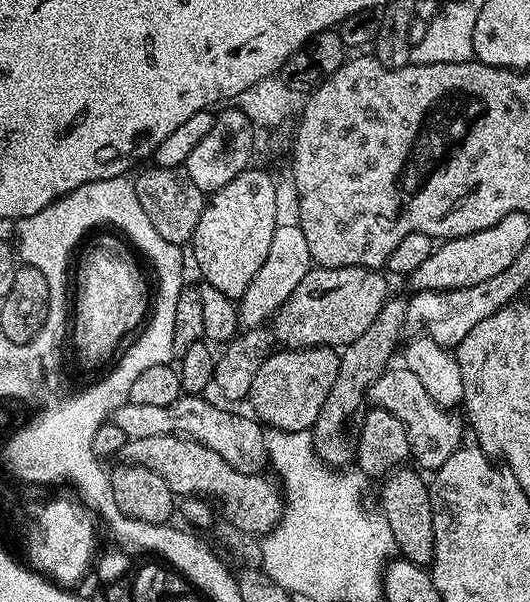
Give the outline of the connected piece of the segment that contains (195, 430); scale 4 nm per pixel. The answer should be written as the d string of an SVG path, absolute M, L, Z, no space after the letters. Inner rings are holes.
M182 393L177 401L163 408L151 404L135 404L128 401L111 415L111 421L123 428L126 439L146 436L171 436L178 434L181 438L190 438L217 452L231 468L244 474L261 474L269 462L269 453L265 447L265 430L252 417L244 418L241 414L232 414L229 410L220 410L216 401L208 402L208 397L199 394Z

